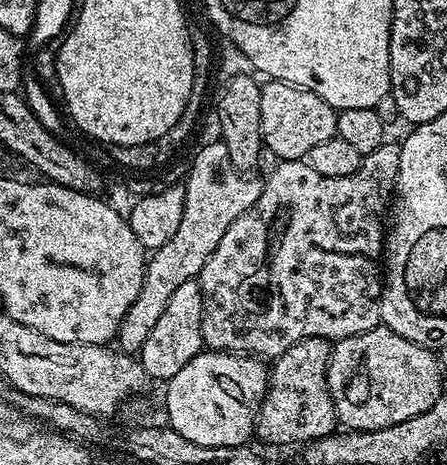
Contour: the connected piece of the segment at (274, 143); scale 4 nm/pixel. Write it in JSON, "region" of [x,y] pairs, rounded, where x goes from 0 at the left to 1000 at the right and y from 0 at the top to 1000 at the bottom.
{"region":[[[597,172],[586,183],[586,202],[582,204],[582,273],[586,275],[586,310],[597,323],[604,320],[615,329],[615,340],[633,346],[673,346],[682,340],[689,325],[698,325],[698,316],[707,316],[714,308],[725,308],[725,299],[743,299],[752,292],[756,275],[752,273],[752,256],[756,245],[749,234],[734,222],[725,222],[725,213],[716,213],[716,204],[707,204],[687,191],[673,191],[669,183],[647,183],[640,174]]]}

